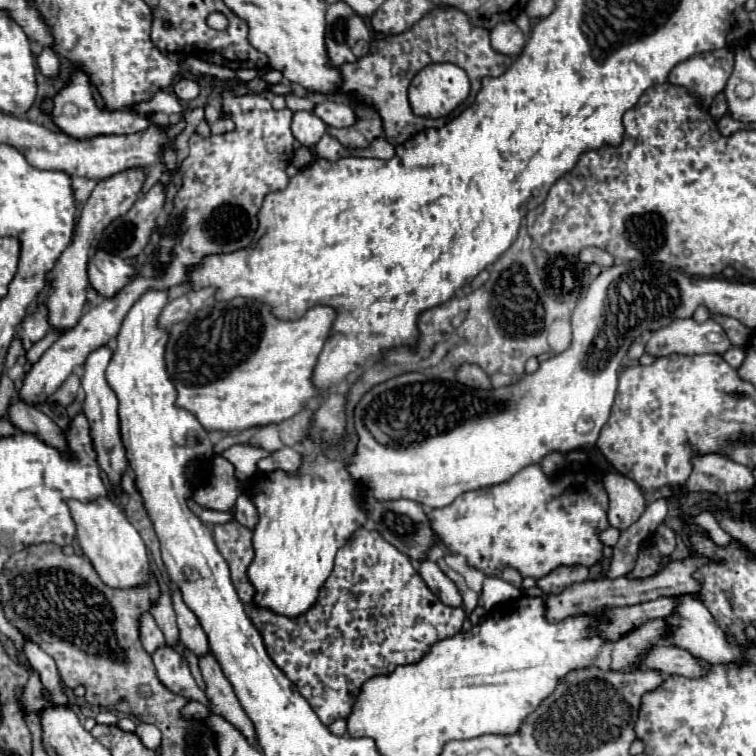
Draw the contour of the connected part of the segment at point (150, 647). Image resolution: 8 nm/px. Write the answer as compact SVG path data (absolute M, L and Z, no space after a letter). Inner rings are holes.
M144 612L144 614L140 616L138 624L140 624L140 642L142 642L144 650L146 650L148 654L152 654L158 646L164 644L164 634L162 634L162 630L158 628L158 624L154 622L154 618L152 618L150 612Z

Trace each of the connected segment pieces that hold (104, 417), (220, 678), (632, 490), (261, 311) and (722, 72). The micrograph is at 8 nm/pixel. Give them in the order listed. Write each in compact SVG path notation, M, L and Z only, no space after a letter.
M106 346L94 350L88 358L86 358L86 372L82 378L82 388L86 392L86 400L84 400L84 414L90 422L90 438L94 440L94 450L98 454L98 464L102 470L106 470L108 480L114 484L116 490L120 490L120 476L128 466L126 460L126 450L120 438L120 422L118 422L118 398L112 392L112 388L106 382L106 366L110 362L110 350Z
M208 652L204 656L198 658L198 666L202 672L202 678L206 682L206 696L210 698L210 708L224 716L232 726L236 726L250 744L254 744L254 726L250 722L250 718L246 716L246 712L242 710L232 684L228 682L228 678L222 674L220 664L216 662L216 658Z
M614 472L604 474L604 488L610 496L610 508L608 508L610 524L618 530L626 530L646 510L644 492L638 488L634 480Z
M234 298L230 302L210 300L210 304L206 304L198 314L194 314L192 318L188 318L184 322L178 322L178 324L174 324L170 328L170 340L166 344L166 370L168 370L168 376L170 376L170 380L172 380L172 384L176 386L176 392L178 392L176 404L180 408L186 408L188 412L192 412L206 430L218 430L218 432L238 432L238 430L246 430L246 428L254 428L254 426L278 424L278 422L282 422L286 418L292 418L294 414L298 414L302 410L302 404L306 400L310 400L310 398L314 398L318 394L316 386L312 384L312 370L314 370L314 364L318 360L318 354L320 354L328 334L330 334L330 326L334 322L334 316L336 316L336 312L332 308L314 306L300 320L284 322L284 320L278 320L270 312L270 308L266 304L260 304L260 302L248 302L246 298Z
M722 48L680 62L670 72L668 80L672 84L688 88L694 96L702 100L702 106L708 108L714 96L720 90L724 90L732 68L734 68L734 50Z

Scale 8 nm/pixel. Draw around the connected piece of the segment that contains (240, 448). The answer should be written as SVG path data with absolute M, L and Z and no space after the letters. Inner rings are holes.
M236 444L222 452L222 458L226 458L228 462L232 462L236 466L240 480L248 480L250 476L254 476L256 464L264 456L270 456L270 452L256 448L256 446L246 446L246 444Z

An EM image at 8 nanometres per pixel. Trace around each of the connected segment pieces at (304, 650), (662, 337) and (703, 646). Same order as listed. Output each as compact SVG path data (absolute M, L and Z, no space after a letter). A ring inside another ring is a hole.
M236 520L228 524L216 524L214 542L230 566L232 584L236 586L240 600L250 606L250 620L262 634L268 656L294 682L298 692L306 698L306 702L312 706L316 716L326 726L338 718L350 716L360 686L368 678L378 674L390 674L400 664L418 662L434 642L458 634L466 620L464 608L452 608L442 604L438 596L434 596L426 586L426 582L420 578L410 558L398 552L398 548L386 542L376 530L370 532L366 528L358 528L352 534L348 544L338 550L334 570L328 576L328 580L322 584L314 606L306 614L300 614L296 618L286 618L268 608L260 608L254 604L254 586L250 584L246 574L250 562L254 560L250 528L238 524Z
M692 318L674 320L666 328L652 332L646 342L646 354L668 356L668 354L724 354L730 348L730 340L724 334L722 326L714 320L702 324ZM716 332L722 336L720 342L710 342L708 334Z
M682 596L680 604L676 608L676 612L672 616L666 618L668 624L672 626L672 634L668 636L676 646L692 652L696 658L708 662L708 664L742 664L744 662L744 646L736 646L728 640L726 632L716 624L714 616L708 612L708 608L690 598L690 596Z

